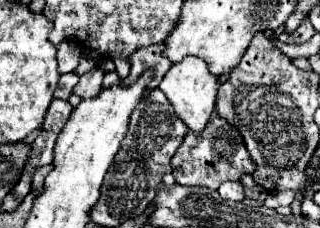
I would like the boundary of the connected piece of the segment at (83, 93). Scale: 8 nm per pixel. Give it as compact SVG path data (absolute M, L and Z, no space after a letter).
M94 68L90 72L86 72L84 76L80 76L78 84L74 86L74 94L80 96L82 100L86 98L94 98L98 96L98 92L102 90L102 78L104 78L104 72L100 68Z

